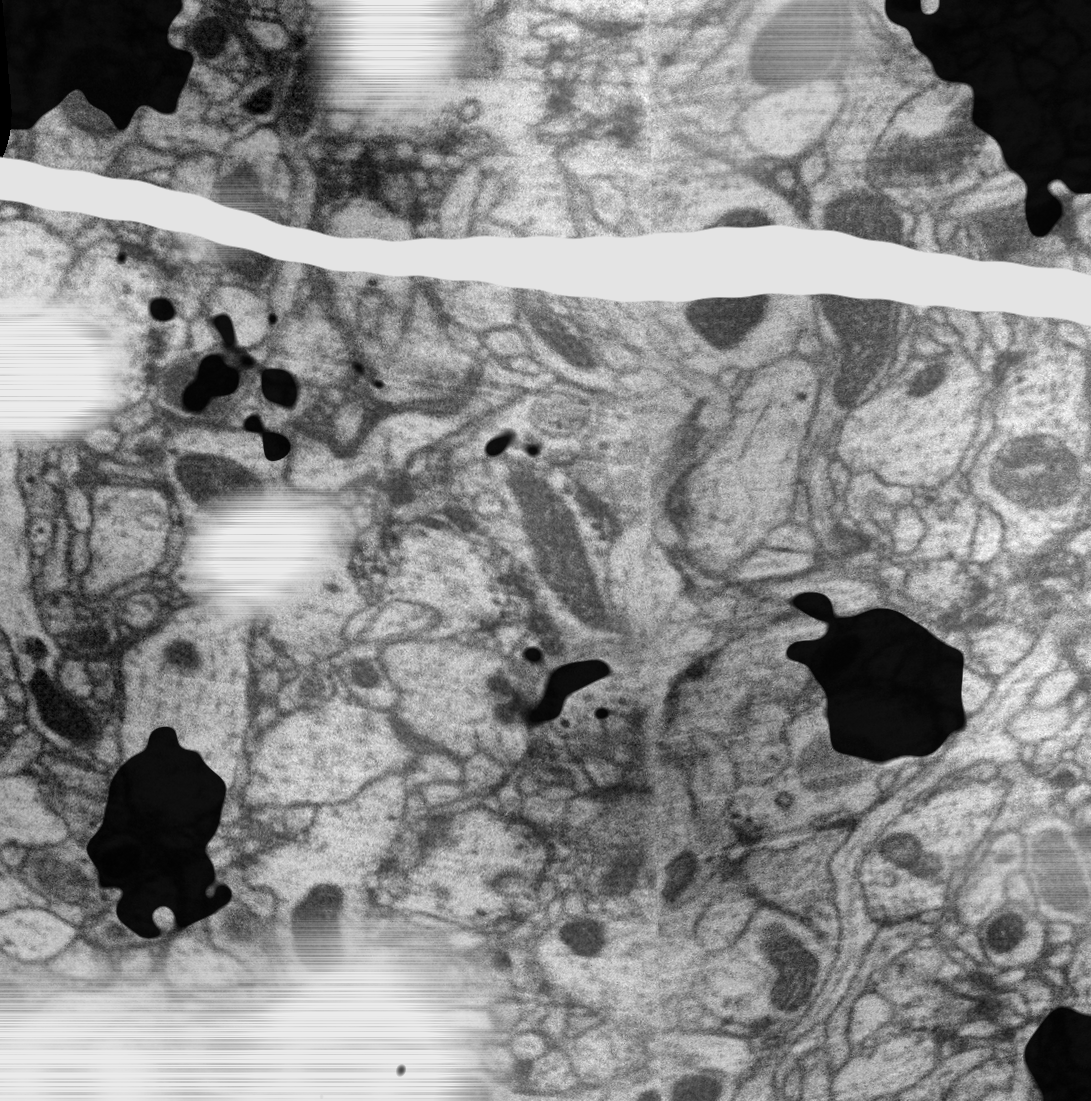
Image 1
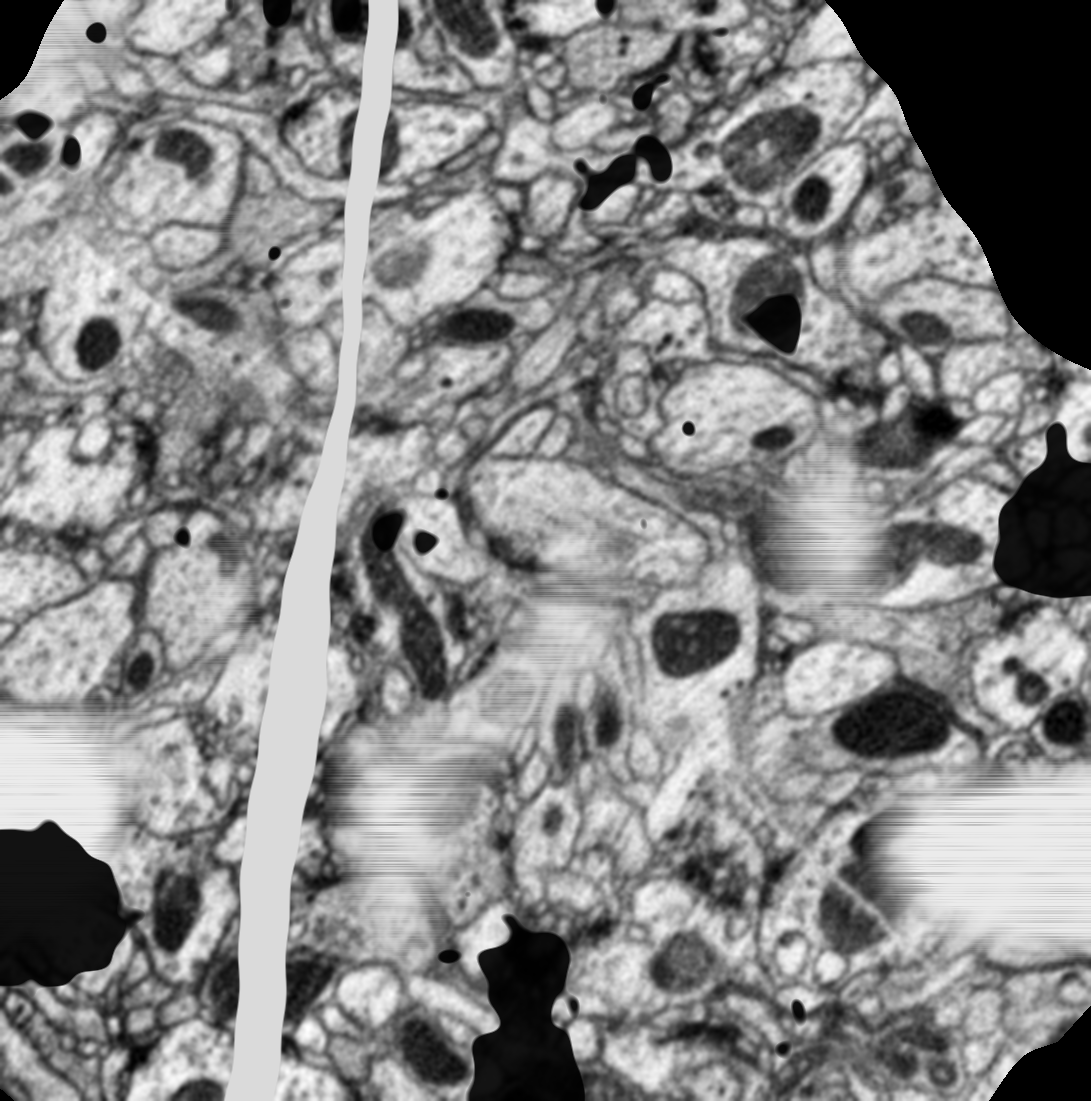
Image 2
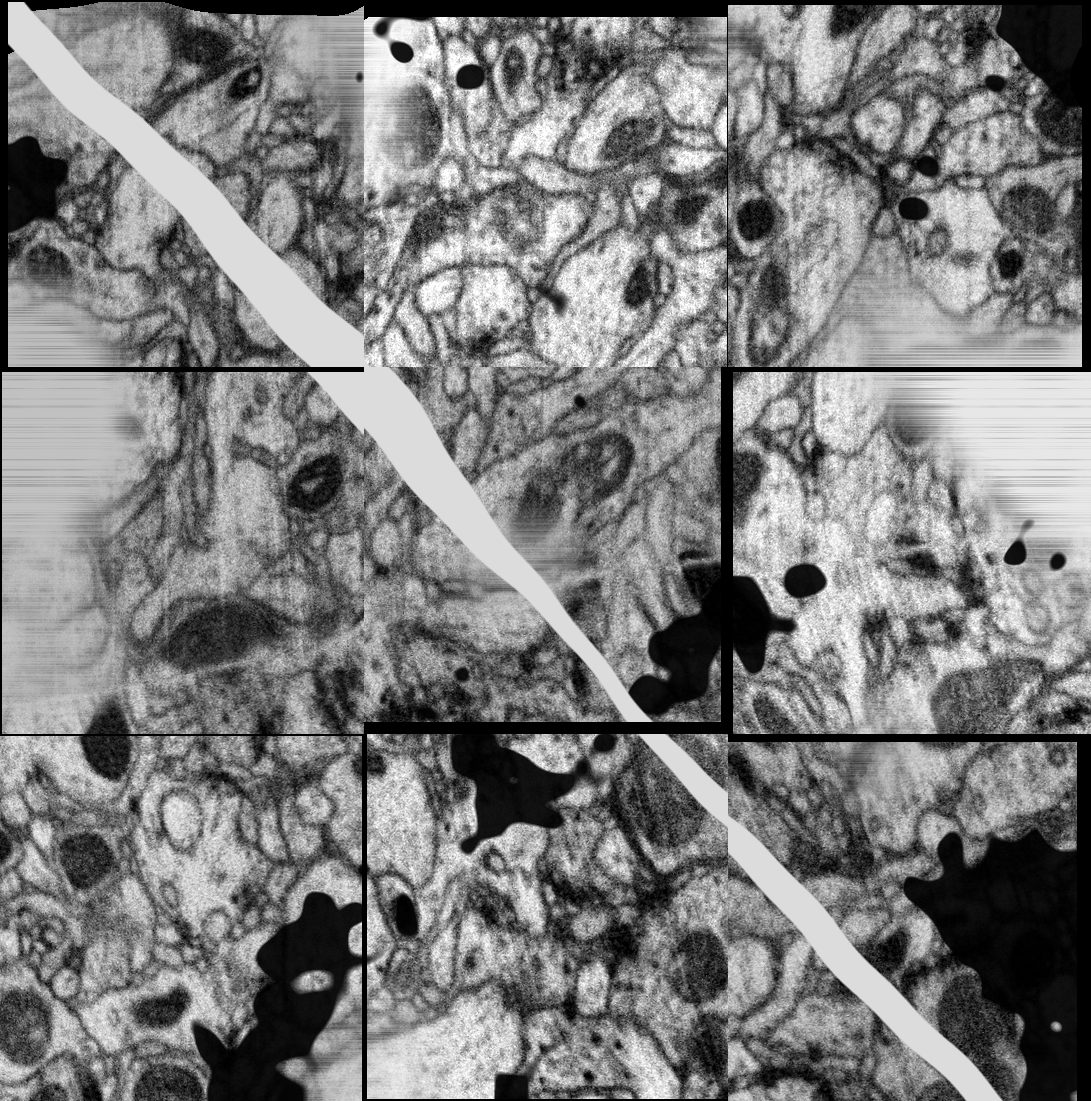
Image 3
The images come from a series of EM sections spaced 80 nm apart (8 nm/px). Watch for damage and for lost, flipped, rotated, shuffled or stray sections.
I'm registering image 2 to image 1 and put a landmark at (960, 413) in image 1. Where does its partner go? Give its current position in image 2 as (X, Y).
(762, 394)

